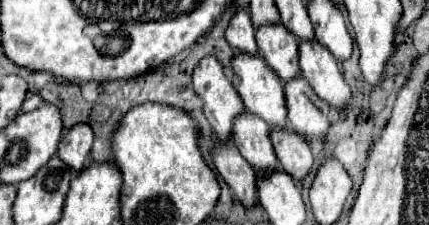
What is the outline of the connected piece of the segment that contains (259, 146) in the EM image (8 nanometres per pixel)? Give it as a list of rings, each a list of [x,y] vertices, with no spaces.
[[[243,112],[233,122],[233,144],[253,168],[275,168],[277,156],[271,146],[269,126],[257,116]]]

